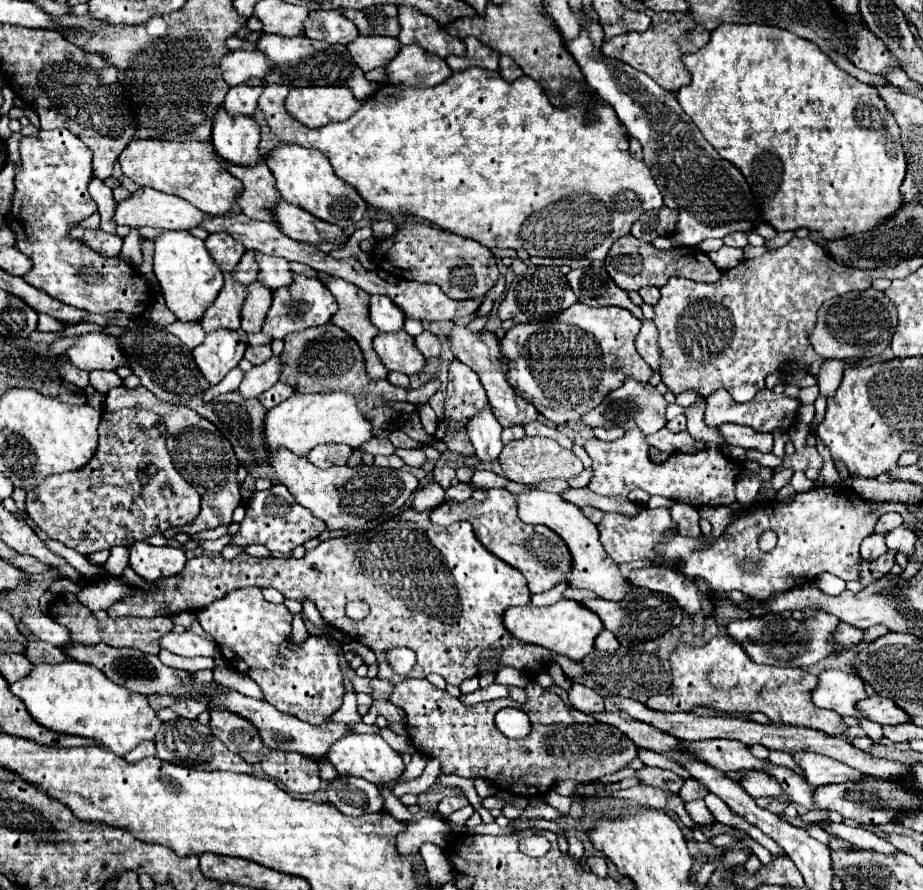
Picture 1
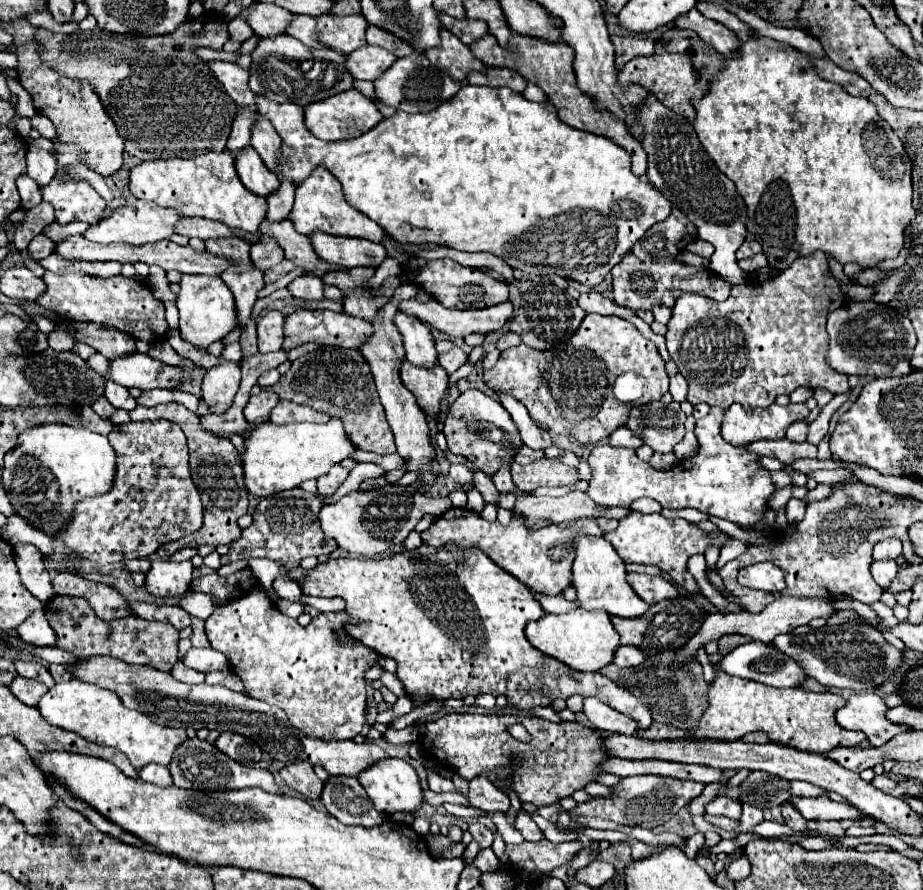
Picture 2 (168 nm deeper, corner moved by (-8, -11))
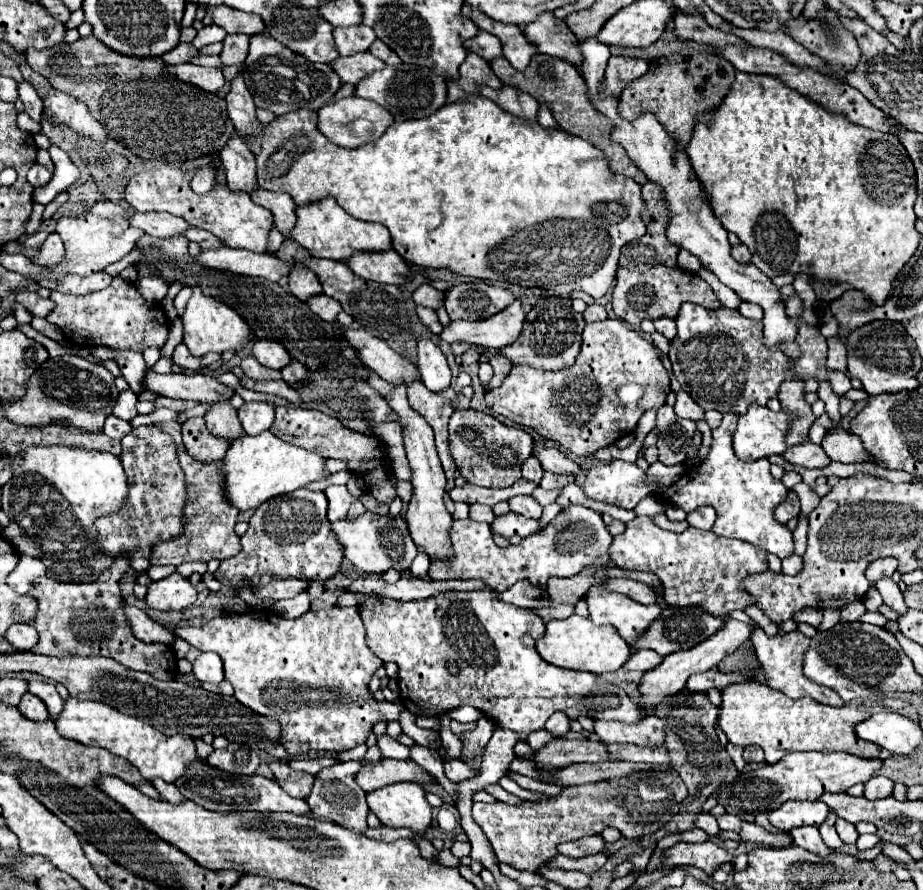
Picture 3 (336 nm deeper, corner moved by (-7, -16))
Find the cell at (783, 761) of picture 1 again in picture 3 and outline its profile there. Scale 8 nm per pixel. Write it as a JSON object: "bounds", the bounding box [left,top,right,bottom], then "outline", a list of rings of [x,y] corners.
{"bounds":[835,818,859,843],"outline":[[[838,818],[835,823],[835,828],[844,843],[856,843],[859,833],[857,832],[854,824],[847,822],[842,818]]]}

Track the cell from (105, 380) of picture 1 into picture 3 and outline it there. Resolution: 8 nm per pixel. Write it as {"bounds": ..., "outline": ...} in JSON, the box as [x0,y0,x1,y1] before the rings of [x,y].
{"bounds":[113,390,137,420],"outline":[[[127,390],[127,392],[121,392],[119,398],[117,398],[117,404],[113,408],[113,414],[121,420],[133,420],[137,416],[137,410],[135,410],[135,404],[137,404],[137,396],[133,394],[133,390]]]}

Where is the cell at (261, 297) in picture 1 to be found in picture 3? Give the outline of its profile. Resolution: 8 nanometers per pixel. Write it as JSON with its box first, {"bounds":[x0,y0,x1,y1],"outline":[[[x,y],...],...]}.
{"bounds":[253,340,291,370],"outline":[[[255,340],[253,344],[253,356],[267,368],[275,368],[275,370],[283,370],[291,358],[285,352],[285,348],[279,342],[273,340]]]}

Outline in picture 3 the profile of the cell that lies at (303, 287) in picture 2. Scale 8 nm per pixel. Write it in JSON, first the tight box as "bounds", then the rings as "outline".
{"bounds":[307,294,341,322],"outline":[[[323,294],[311,298],[307,304],[321,320],[327,320],[327,322],[335,322],[337,314],[341,312],[341,304],[337,300],[331,300],[329,296],[323,296]]]}

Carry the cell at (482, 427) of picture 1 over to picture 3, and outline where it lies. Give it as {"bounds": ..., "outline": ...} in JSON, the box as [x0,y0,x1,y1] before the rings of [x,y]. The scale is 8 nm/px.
{"bounds":[509,496,541,520],"outline":[[[515,496],[509,500],[509,504],[515,514],[521,514],[521,516],[527,516],[533,520],[541,518],[541,506],[531,496]]]}

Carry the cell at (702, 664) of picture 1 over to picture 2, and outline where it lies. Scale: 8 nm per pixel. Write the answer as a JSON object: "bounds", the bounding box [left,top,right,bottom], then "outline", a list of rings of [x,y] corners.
{"bounds":[640,665,866,753],"outline":[[[714,665],[716,677],[708,687],[708,707],[700,717],[700,723],[694,731],[684,733],[676,727],[668,727],[666,723],[652,723],[650,731],[640,731],[640,737],[644,739],[682,739],[686,735],[694,737],[708,737],[708,739],[740,739],[742,735],[750,731],[766,731],[772,739],[772,743],[788,745],[800,751],[810,753],[828,753],[834,747],[854,747],[860,745],[866,735],[860,731],[848,731],[842,729],[834,713],[838,707],[844,705],[844,697],[838,693],[812,693],[804,691],[802,687],[790,687],[790,689],[778,689],[768,687],[764,683],[756,683],[750,679],[730,677],[728,673],[720,671],[718,665]]]}

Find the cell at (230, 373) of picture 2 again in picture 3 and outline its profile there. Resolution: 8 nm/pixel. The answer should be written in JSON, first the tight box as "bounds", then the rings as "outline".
{"bounds":[205,398,245,442],"outline":[[[223,398],[211,406],[213,408],[205,414],[205,420],[207,420],[207,428],[213,436],[229,440],[229,442],[237,440],[239,436],[245,436],[241,422],[237,418],[237,410],[233,406],[229,406],[229,398]]]}

